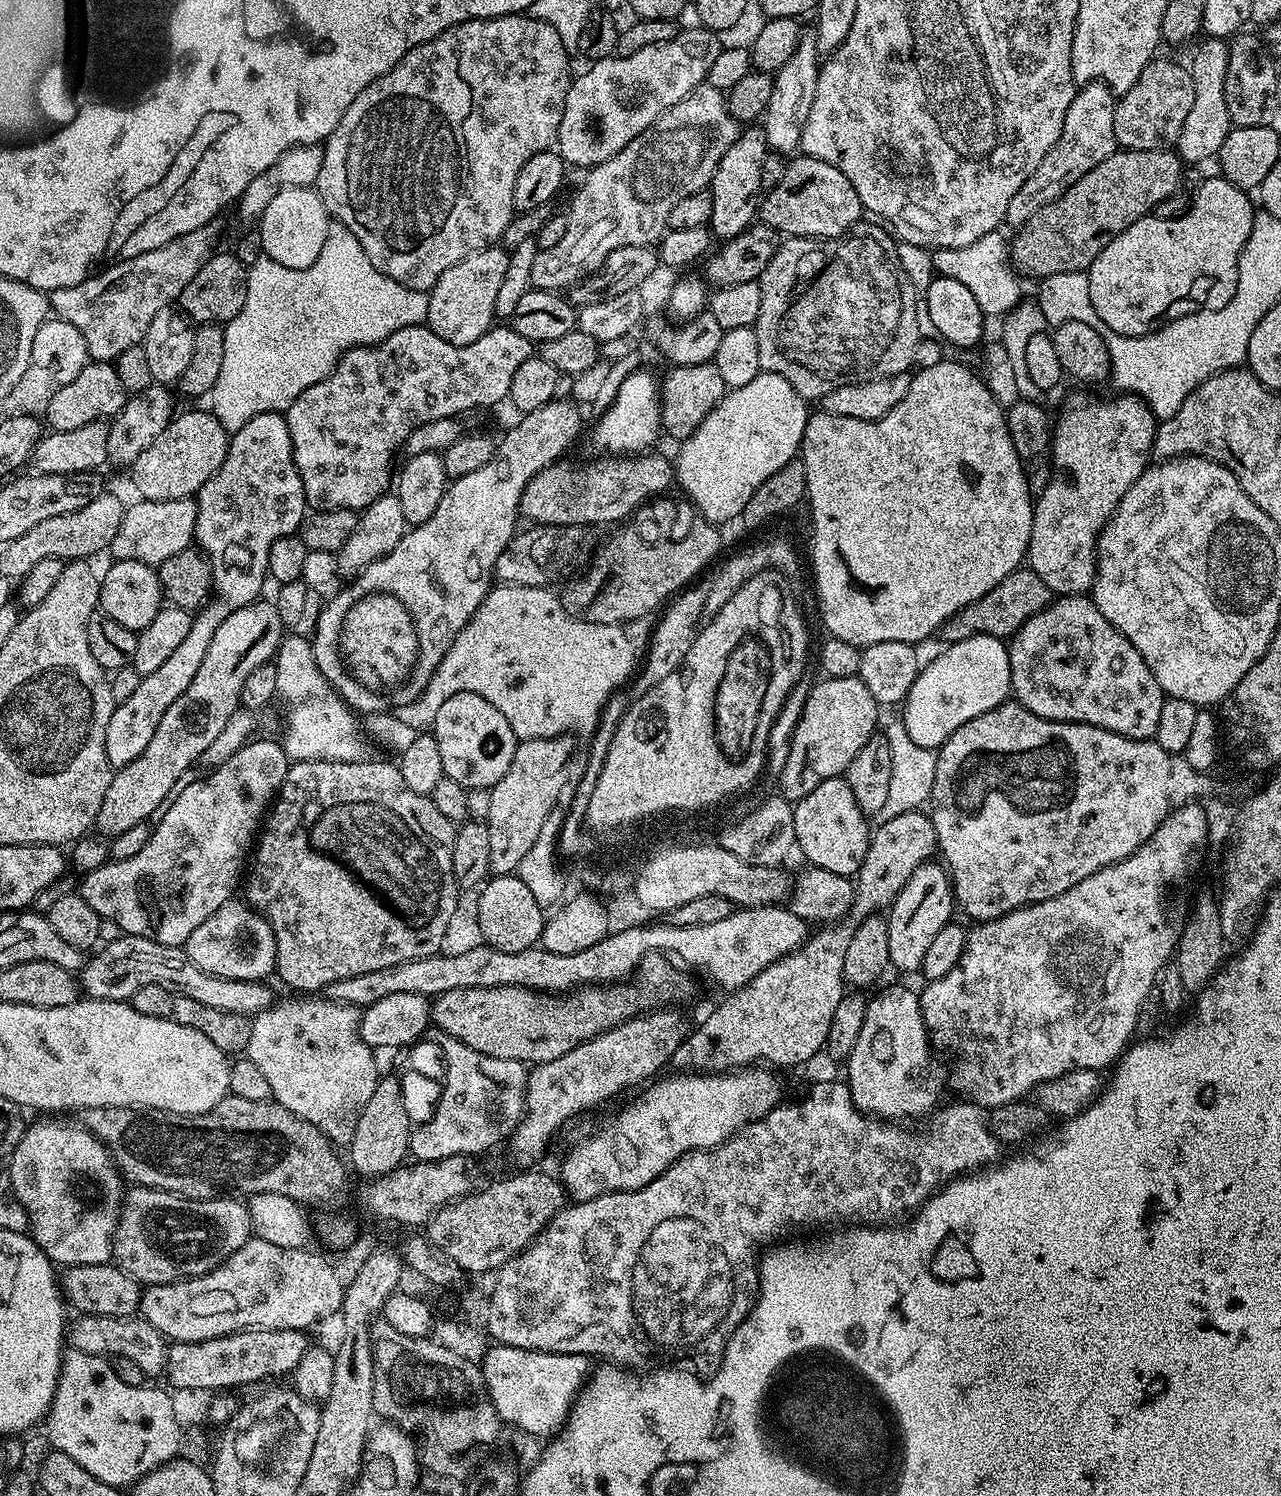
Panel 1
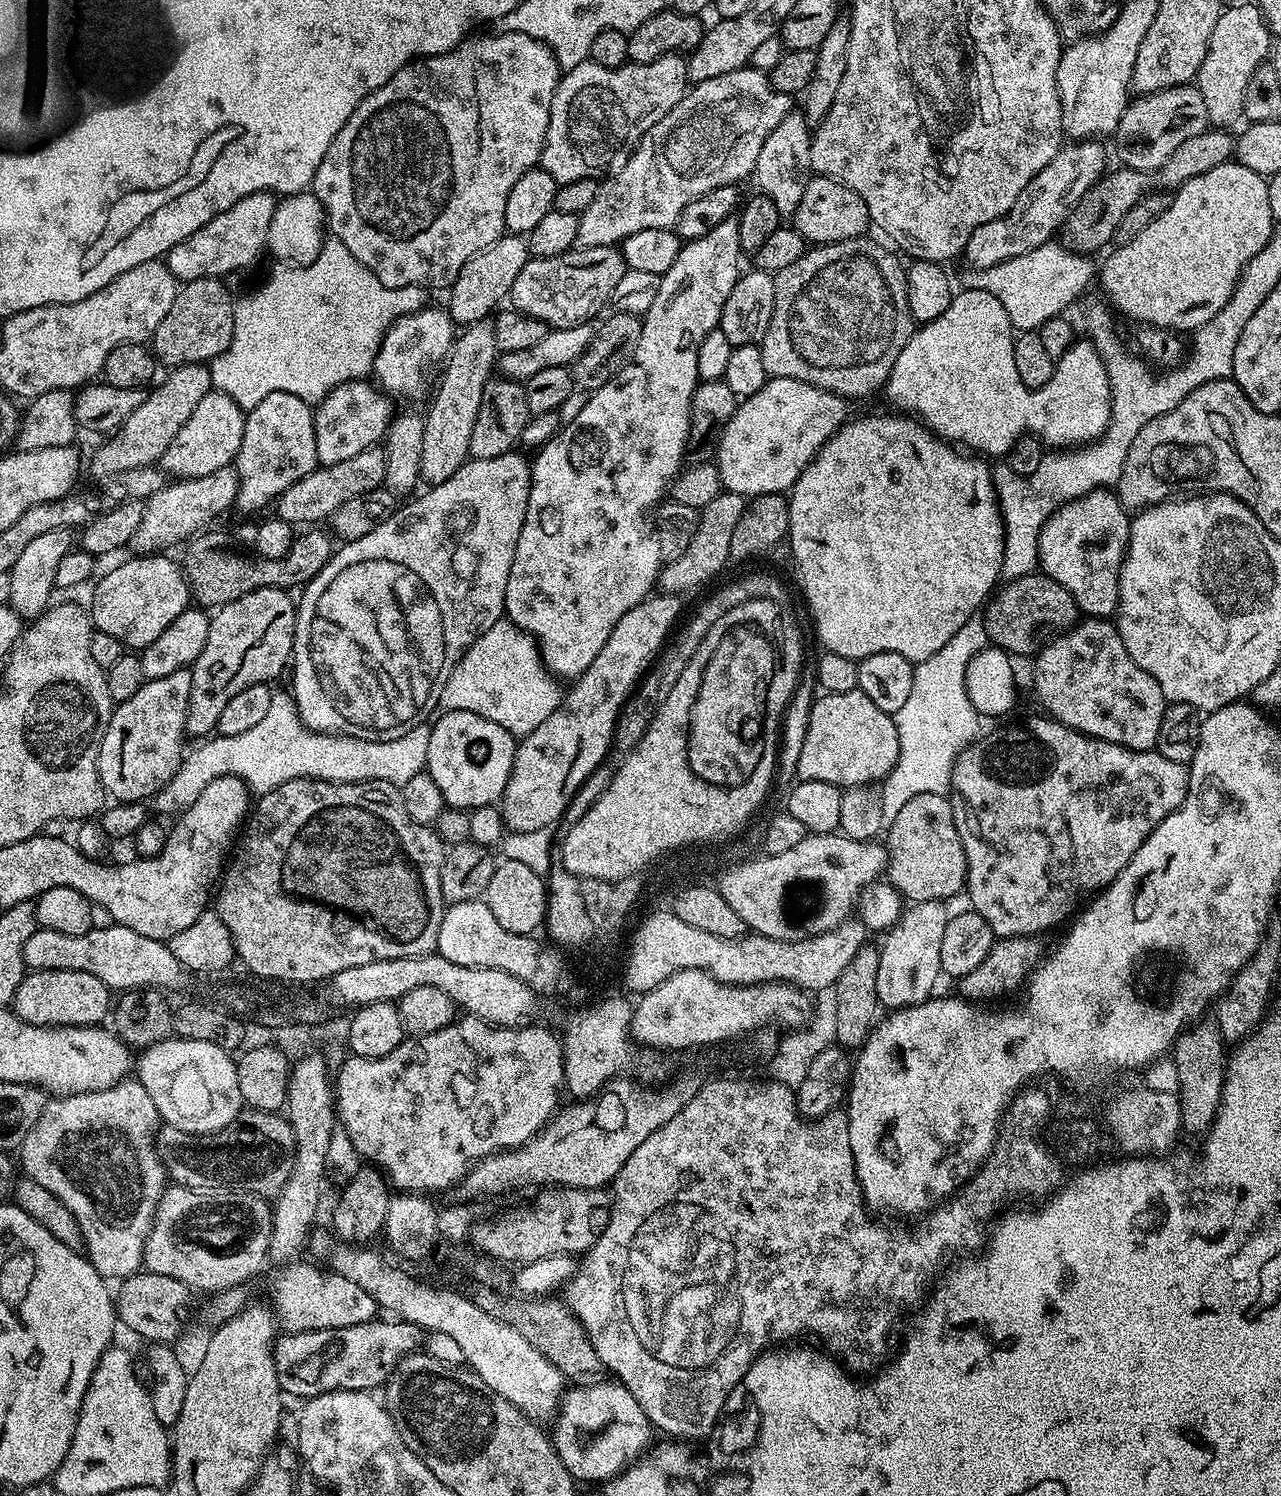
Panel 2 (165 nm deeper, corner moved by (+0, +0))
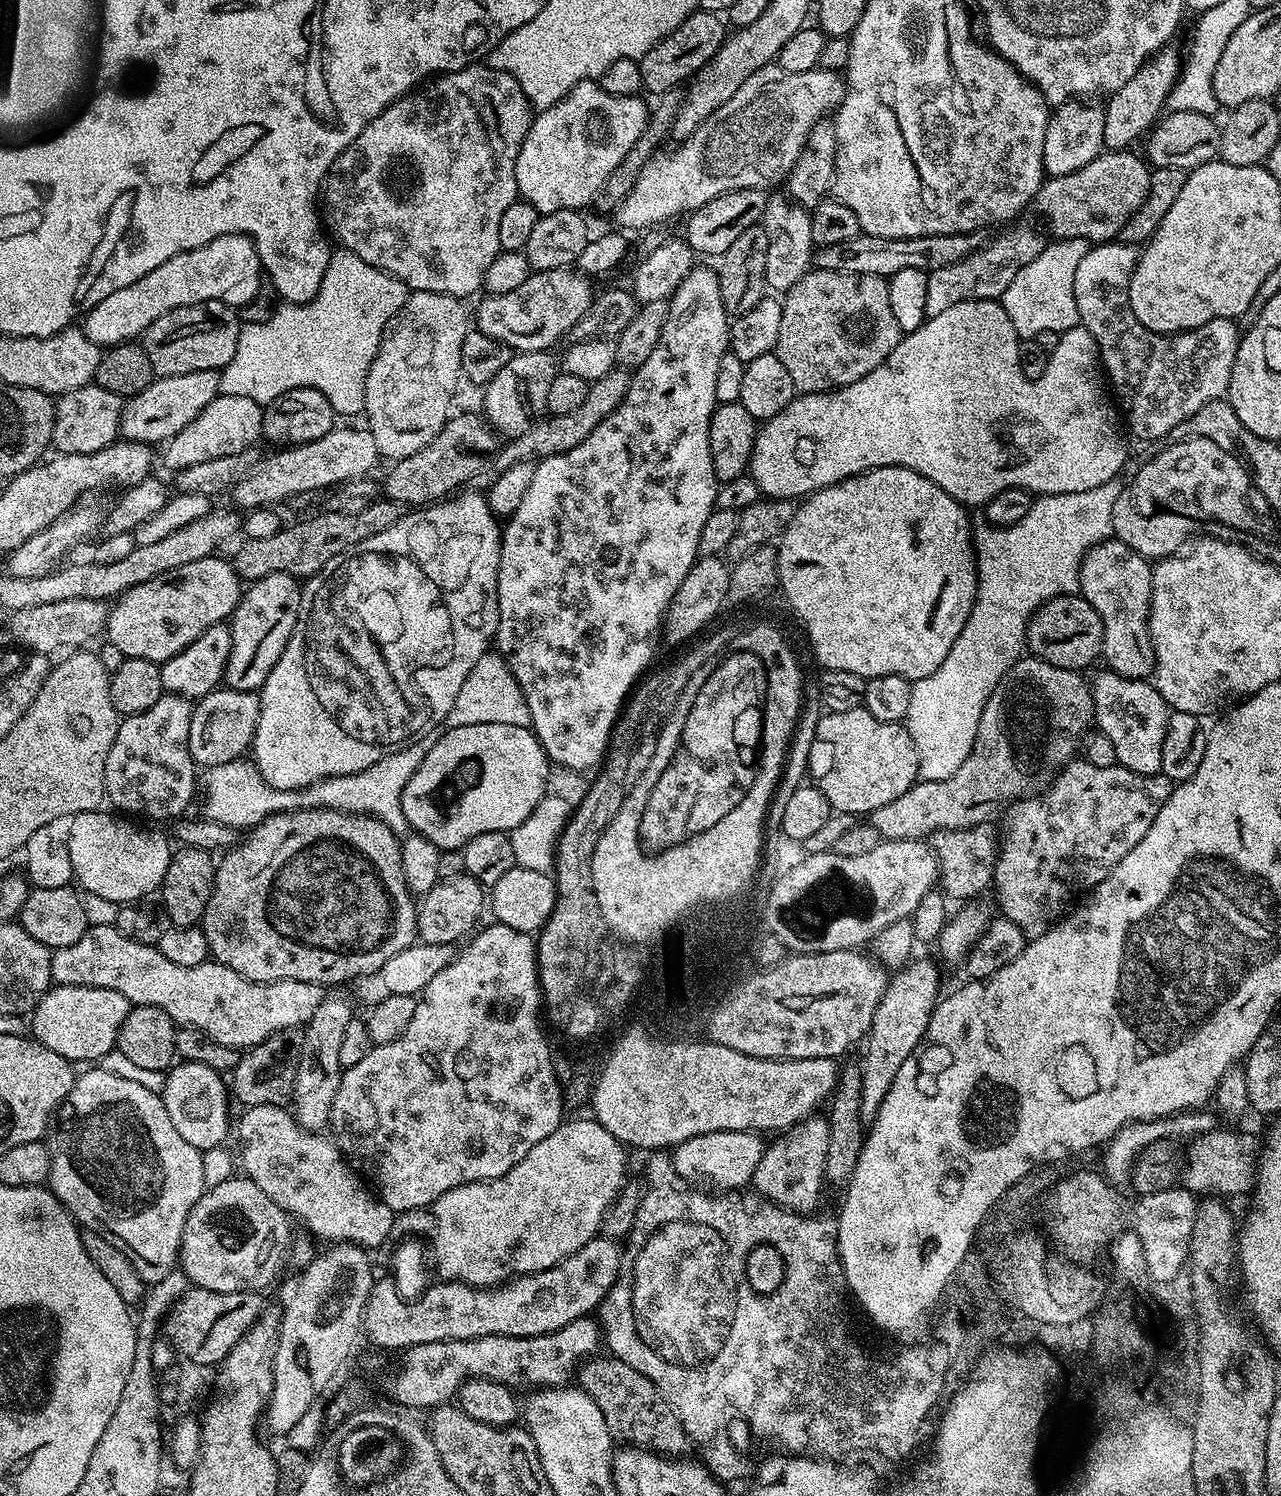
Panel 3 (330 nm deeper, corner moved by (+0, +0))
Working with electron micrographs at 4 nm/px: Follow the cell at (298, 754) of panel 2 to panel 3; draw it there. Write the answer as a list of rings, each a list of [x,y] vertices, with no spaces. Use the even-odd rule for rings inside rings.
[[[444,724],[434,726],[410,746],[403,747],[400,751],[392,751],[389,756],[384,756],[358,774],[331,776],[308,788],[298,788],[295,792],[271,788],[251,759],[222,762],[222,766],[203,769],[203,819],[213,820],[222,826],[230,826],[237,830],[251,830],[255,824],[261,824],[266,818],[279,812],[297,812],[299,808],[333,808],[339,812],[358,812],[361,816],[373,816],[390,826],[397,836],[405,835],[409,826],[400,806],[401,792],[426,758],[426,754],[433,749],[434,743],[438,742],[446,731],[447,727]]]

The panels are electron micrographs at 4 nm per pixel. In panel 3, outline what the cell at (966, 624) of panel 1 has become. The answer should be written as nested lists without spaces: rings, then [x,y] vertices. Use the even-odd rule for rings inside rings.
[[[1079,594],[1055,596],[1047,600],[1030,618],[1026,630],[1026,648],[1037,660],[1050,662],[1050,666],[1080,672],[1102,656],[1102,618]]]

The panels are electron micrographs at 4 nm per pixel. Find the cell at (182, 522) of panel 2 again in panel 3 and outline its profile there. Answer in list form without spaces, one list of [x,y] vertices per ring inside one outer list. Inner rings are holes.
[[[364,426],[340,427],[333,427],[332,431],[322,434],[322,438],[311,440],[308,444],[281,447],[273,456],[266,457],[261,464],[259,461],[249,475],[237,482],[234,489],[237,504],[235,507],[240,510],[251,510],[276,506],[279,505],[279,500],[300,496],[303,492],[322,488],[332,490],[339,485],[347,484],[350,480],[367,477],[376,460],[381,459],[371,432]]]

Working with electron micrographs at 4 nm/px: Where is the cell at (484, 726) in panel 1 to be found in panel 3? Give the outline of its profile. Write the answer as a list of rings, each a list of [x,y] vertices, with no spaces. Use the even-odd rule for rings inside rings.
[[[479,724],[448,728],[402,790],[402,814],[415,835],[425,836],[441,852],[463,849],[464,844],[470,842],[470,838],[478,838],[478,834],[511,833],[513,828],[526,822],[530,810],[546,795],[548,768],[548,755],[531,727]]]

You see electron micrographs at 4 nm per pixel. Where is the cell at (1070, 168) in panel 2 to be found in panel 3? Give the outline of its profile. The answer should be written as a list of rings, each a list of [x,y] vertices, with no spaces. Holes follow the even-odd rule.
[[[1012,228],[1009,232],[1002,233],[997,240],[989,239],[984,247],[962,258],[962,262],[954,262],[954,266],[942,266],[942,270],[928,273],[925,317],[942,314],[942,310],[958,302],[999,300],[1018,270],[1022,270],[1022,266],[1034,262],[1034,258],[1042,254],[1046,236],[1041,229],[1040,232],[1036,228]]]

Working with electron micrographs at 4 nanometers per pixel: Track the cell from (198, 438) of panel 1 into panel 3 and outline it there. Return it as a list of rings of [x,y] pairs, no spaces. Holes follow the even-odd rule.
[[[238,394],[216,396],[190,422],[190,426],[182,426],[178,434],[167,441],[164,452],[164,464],[171,470],[179,470],[186,466],[195,466],[197,462],[210,462],[210,458],[222,458],[226,454],[238,454],[249,451],[252,443],[264,434],[264,408],[254,398],[238,398]]]

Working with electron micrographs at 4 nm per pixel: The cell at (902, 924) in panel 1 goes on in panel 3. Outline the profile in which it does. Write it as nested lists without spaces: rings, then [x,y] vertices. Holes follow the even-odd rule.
[[[916,958],[899,969],[889,979],[886,990],[878,1002],[878,1010],[874,1010],[874,1022],[866,1037],[868,1049],[864,1052],[864,1064],[862,1063],[860,1068],[862,1078],[860,1117],[865,1122],[874,1119],[882,1098],[886,1098],[894,1082],[894,1074],[898,1074],[902,1062],[910,1058],[910,1054],[924,1039],[932,1011],[936,1009],[938,997],[941,995],[940,972],[936,969],[937,961],[933,960]]]

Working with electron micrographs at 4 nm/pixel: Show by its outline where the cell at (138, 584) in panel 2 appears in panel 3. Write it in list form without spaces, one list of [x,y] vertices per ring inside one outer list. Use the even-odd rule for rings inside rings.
[[[219,555],[198,558],[198,562],[186,562],[186,566],[178,566],[178,570],[163,572],[158,578],[150,578],[150,582],[142,582],[142,586],[134,586],[126,590],[108,609],[106,640],[118,646],[125,658],[146,658],[155,664],[174,658],[194,638],[198,638],[210,626],[225,623],[232,611],[238,606],[242,595],[242,581],[235,567]]]

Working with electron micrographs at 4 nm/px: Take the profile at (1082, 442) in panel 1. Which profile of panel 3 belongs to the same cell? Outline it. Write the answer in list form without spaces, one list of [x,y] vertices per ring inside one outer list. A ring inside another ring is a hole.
[[[1109,538],[1084,555],[1080,567],[1080,591],[1102,618],[1102,660],[1127,680],[1148,680],[1156,671],[1154,646],[1148,629],[1152,601],[1153,565],[1121,540]]]

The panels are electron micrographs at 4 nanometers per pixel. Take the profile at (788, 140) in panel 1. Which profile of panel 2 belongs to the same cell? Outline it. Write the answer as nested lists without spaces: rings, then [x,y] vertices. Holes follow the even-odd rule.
[[[793,110],[770,132],[770,138],[766,138],[761,152],[758,153],[754,173],[754,181],[756,180],[758,186],[756,188],[760,194],[774,202],[781,218],[791,218],[798,210],[798,204],[802,202],[802,194],[806,194],[812,172],[810,146],[813,135],[813,129],[803,111]]]

